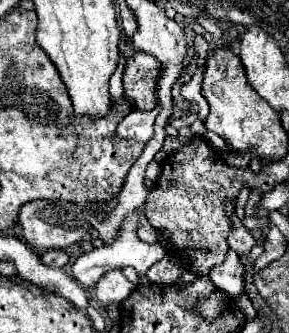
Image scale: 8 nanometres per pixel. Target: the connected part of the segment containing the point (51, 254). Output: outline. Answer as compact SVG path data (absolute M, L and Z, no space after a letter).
M51 249L47 253L43 253L43 263L47 263L47 266L51 267L64 267L69 262L69 255L58 249Z

